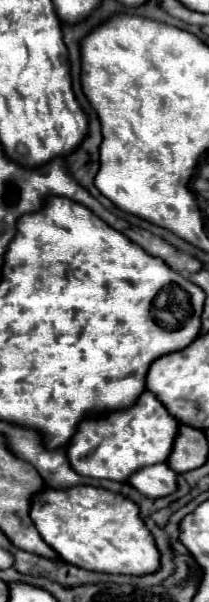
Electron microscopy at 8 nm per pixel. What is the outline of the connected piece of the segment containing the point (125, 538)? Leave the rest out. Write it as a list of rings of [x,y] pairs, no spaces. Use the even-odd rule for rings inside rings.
[[[91,486],[73,488],[73,492],[47,488],[33,498],[31,520],[39,536],[65,562],[77,568],[125,576],[145,576],[159,570],[161,554],[151,532],[139,518],[139,506],[121,494]]]

